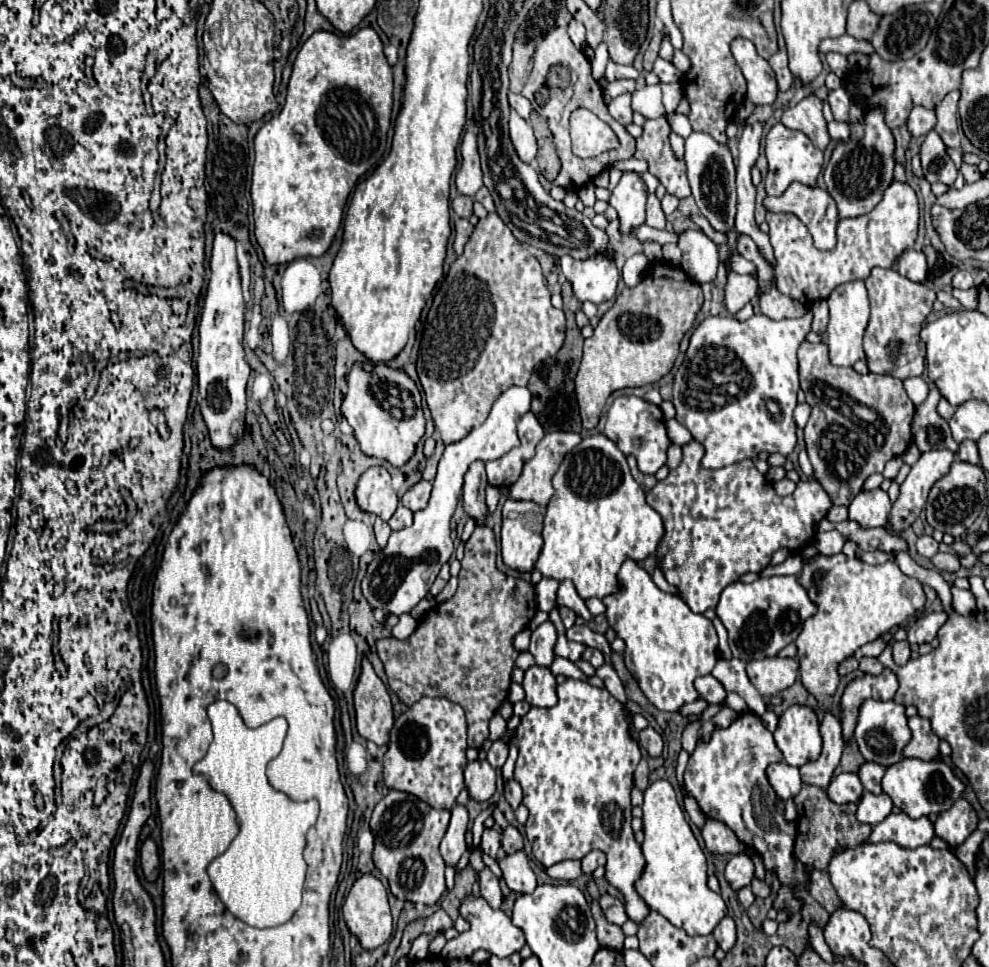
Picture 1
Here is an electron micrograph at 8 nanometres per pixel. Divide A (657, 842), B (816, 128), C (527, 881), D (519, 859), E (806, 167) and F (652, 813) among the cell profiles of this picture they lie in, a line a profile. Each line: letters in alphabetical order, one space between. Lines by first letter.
A F
B
C D
E

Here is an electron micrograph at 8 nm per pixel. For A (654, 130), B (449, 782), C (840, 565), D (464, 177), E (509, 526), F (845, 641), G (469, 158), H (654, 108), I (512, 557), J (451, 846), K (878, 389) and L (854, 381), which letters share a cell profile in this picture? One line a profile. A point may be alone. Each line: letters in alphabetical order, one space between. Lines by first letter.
A
B
C F
D G
E I
H
J
K L

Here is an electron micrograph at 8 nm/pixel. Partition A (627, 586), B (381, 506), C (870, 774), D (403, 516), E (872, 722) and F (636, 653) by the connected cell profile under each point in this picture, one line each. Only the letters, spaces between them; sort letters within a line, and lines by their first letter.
A F
B
C
D
E

